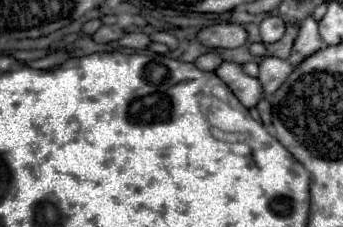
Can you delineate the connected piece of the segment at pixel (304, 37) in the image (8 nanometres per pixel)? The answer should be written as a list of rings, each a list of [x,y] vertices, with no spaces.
[[[308,17],[308,19],[302,23],[302,27],[300,27],[300,33],[298,33],[296,41],[294,41],[292,55],[290,55],[288,61],[296,67],[298,63],[302,63],[302,59],[314,55],[314,53],[320,51],[322,47],[326,47],[326,45],[324,45],[322,39],[320,39],[318,23],[316,23],[312,17]]]

